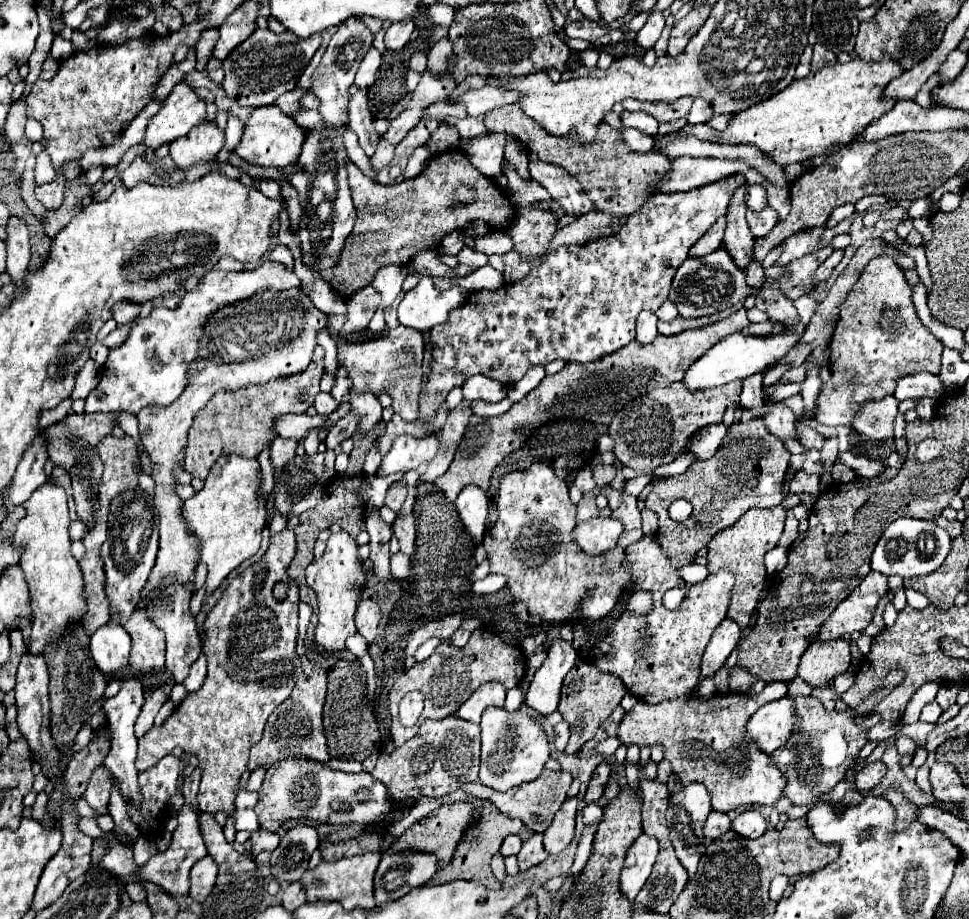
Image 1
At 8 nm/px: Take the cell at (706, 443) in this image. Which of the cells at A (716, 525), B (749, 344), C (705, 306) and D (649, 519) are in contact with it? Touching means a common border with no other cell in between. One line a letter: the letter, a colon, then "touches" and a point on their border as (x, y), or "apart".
A: touches (718, 447)
B: apart
C: apart
D: apart

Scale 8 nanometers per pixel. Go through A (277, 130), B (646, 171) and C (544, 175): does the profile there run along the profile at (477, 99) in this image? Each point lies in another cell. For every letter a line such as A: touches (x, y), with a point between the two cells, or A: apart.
A: apart
B: touches (499, 106)
C: apart

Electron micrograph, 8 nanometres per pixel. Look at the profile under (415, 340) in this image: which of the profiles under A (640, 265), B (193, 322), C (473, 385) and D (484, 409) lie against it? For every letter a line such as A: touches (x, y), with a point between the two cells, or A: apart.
A: touches (417, 407)
B: apart
C: apart
D: apart

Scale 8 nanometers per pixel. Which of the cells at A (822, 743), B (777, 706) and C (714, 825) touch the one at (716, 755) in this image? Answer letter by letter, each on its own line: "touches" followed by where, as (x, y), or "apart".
A: touches (780, 772)
B: touches (748, 721)
C: touches (719, 811)

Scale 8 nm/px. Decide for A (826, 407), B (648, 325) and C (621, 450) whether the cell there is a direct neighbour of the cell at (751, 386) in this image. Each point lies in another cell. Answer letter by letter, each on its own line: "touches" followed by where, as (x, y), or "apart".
A: apart
B: apart
C: touches (740, 392)

